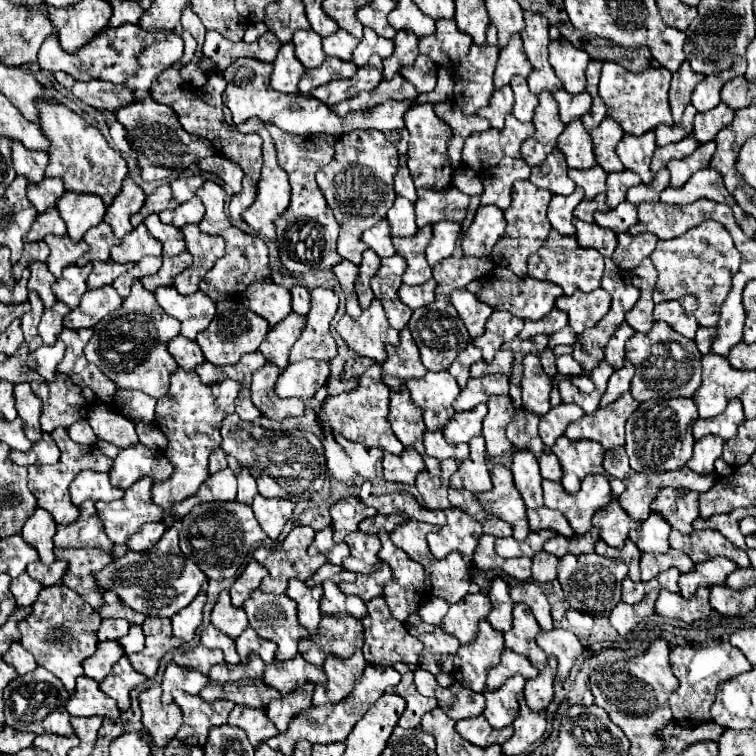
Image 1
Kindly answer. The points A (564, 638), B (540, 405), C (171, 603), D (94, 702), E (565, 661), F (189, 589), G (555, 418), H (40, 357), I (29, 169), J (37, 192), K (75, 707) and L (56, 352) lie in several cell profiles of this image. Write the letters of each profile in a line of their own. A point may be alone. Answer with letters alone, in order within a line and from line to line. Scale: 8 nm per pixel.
A E
B
C F
D K
G
H L
I
J

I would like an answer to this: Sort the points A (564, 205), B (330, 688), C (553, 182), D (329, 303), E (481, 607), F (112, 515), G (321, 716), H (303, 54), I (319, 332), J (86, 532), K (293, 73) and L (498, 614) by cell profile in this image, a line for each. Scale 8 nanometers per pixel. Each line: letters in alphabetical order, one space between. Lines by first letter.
A
B
C
D I
E
F
G
H
J
K
L

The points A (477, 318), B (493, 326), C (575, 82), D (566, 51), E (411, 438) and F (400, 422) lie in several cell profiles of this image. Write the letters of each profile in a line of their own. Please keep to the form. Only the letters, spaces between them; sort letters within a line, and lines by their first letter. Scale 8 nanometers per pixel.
A
B
C D
E F

